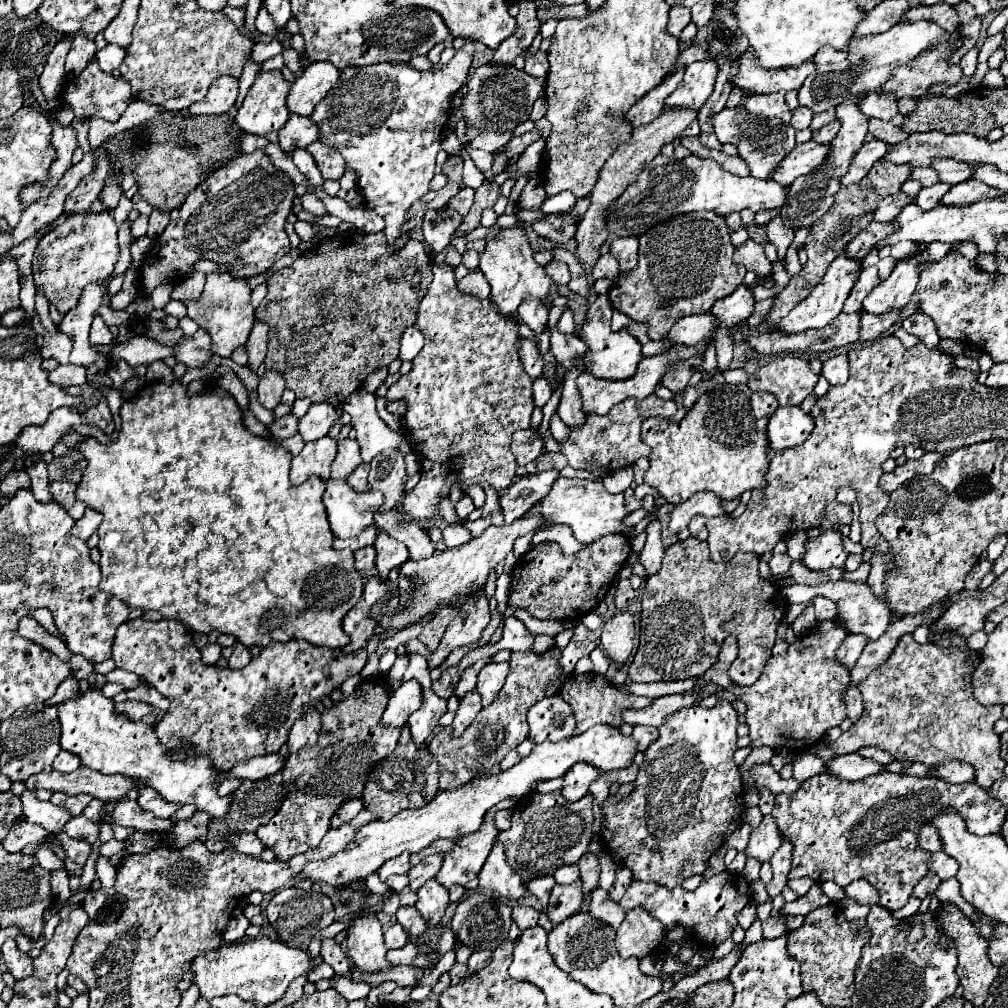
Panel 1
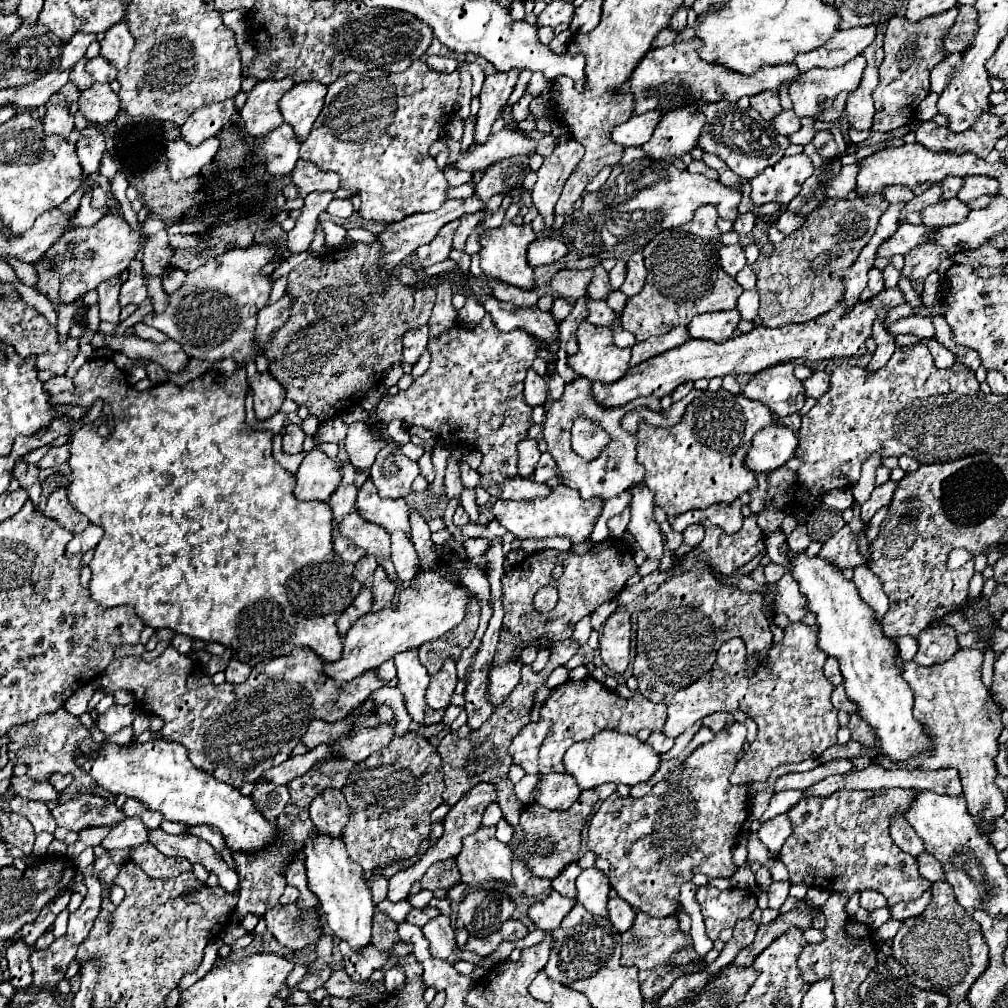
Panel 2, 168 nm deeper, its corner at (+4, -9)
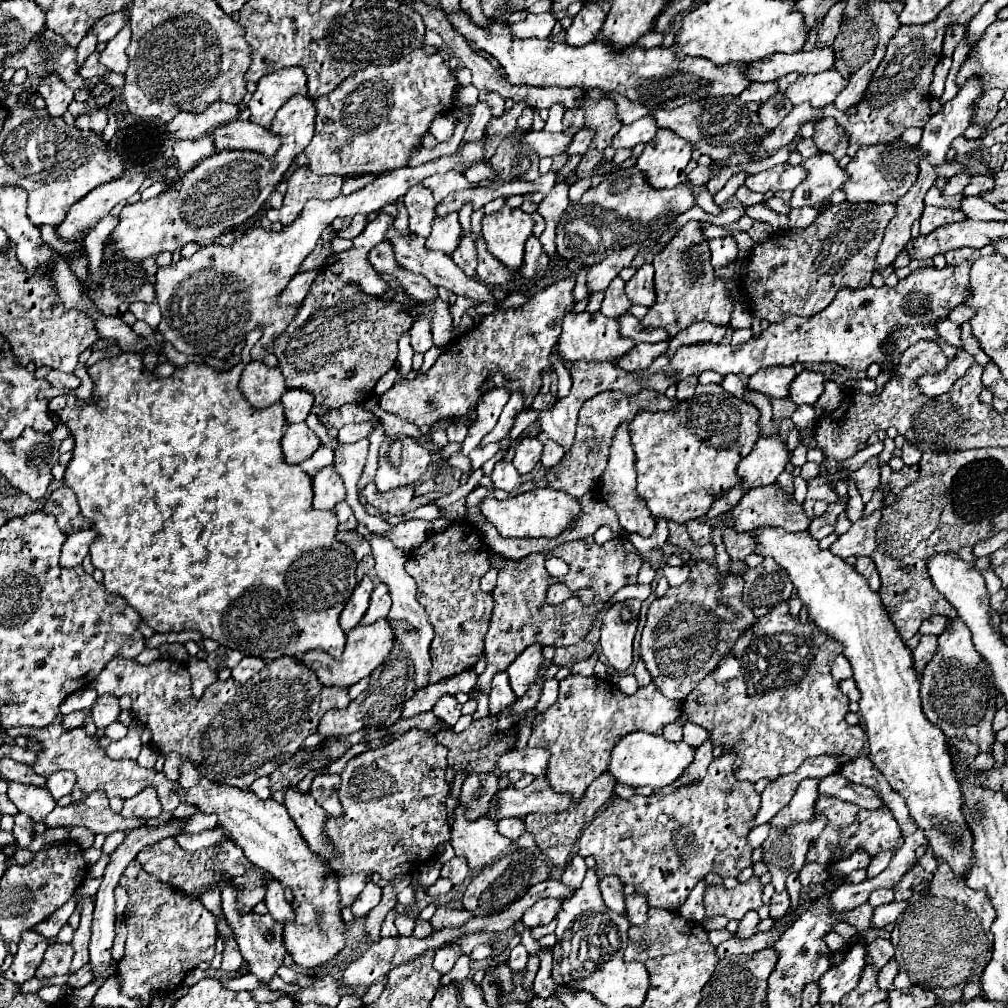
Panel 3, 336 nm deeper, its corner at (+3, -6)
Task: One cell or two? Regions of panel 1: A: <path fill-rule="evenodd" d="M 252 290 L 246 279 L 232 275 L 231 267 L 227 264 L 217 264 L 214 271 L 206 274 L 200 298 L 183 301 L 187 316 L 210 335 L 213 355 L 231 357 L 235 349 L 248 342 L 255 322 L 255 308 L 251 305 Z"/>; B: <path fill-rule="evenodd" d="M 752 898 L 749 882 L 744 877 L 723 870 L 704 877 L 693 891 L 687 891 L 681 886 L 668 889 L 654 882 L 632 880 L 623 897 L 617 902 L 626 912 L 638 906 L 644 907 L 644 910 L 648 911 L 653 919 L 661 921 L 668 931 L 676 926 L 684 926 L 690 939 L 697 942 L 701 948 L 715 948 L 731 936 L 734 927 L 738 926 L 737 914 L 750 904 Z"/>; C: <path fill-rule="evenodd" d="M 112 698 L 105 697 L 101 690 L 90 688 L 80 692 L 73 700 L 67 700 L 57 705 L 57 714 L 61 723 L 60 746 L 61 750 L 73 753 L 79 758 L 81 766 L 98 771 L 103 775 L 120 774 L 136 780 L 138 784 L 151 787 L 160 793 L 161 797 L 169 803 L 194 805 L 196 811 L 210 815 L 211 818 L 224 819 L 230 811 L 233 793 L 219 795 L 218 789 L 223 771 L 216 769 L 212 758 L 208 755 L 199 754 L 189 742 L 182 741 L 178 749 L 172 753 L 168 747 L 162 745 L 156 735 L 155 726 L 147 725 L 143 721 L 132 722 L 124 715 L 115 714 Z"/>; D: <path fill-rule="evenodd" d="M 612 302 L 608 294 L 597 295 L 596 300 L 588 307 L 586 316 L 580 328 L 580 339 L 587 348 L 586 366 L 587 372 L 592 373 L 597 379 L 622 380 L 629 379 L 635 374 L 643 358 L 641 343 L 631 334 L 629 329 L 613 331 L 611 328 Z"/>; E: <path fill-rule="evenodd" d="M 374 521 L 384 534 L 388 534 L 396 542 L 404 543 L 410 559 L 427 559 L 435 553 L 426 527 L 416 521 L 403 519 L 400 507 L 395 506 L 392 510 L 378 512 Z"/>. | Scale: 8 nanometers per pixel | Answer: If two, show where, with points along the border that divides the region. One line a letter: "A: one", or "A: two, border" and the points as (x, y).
A: one
B: one
C: one
D: one
E: one

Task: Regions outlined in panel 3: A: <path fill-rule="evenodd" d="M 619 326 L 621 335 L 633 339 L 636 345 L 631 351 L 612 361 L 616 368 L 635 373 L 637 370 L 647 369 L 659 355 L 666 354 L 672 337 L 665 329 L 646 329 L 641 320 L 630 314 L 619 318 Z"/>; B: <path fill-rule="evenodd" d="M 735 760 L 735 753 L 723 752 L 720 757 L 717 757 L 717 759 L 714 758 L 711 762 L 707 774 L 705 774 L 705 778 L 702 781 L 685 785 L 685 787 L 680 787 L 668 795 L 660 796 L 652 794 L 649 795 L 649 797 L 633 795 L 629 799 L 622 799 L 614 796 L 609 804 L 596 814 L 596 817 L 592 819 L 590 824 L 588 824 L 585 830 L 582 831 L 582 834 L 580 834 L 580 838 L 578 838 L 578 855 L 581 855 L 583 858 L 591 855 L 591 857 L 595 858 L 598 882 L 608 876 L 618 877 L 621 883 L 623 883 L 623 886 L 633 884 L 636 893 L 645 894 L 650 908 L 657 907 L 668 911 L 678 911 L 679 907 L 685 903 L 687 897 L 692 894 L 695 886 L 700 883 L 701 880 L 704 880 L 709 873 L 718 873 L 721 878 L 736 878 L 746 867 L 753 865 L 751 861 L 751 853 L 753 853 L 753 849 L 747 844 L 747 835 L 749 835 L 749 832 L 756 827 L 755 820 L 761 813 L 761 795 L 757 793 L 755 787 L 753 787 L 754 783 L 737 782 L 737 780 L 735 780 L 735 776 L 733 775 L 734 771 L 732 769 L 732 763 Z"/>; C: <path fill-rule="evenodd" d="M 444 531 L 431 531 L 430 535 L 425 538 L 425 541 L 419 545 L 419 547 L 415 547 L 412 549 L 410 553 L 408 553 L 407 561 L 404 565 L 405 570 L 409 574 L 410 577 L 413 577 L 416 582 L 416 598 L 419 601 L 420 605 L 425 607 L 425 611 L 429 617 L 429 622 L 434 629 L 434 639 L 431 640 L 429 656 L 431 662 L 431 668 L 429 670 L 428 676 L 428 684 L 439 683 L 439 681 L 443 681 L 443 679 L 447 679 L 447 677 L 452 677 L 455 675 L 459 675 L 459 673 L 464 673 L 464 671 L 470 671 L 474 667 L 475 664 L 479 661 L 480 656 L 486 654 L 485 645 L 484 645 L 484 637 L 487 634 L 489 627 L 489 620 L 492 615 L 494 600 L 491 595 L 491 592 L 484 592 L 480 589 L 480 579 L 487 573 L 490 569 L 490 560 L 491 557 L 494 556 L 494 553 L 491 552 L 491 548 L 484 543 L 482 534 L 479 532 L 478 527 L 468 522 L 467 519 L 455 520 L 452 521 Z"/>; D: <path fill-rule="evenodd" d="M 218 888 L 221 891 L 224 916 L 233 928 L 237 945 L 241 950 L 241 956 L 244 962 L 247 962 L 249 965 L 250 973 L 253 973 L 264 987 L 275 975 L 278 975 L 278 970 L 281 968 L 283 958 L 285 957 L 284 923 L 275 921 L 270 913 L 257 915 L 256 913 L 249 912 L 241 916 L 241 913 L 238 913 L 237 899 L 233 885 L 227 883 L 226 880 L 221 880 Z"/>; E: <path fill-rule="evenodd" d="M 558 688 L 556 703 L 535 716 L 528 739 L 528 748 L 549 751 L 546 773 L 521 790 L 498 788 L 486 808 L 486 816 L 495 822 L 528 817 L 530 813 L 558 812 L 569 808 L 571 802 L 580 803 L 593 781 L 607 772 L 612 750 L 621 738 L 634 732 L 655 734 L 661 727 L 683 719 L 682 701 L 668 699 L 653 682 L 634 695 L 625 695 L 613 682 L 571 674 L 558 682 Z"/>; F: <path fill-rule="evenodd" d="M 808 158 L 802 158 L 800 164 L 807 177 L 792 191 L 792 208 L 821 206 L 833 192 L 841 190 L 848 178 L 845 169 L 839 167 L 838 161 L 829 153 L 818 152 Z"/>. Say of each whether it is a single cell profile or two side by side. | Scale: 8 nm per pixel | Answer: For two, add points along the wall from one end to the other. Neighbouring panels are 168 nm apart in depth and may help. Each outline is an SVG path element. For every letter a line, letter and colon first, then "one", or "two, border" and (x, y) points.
A: two, border (668, 341), (663, 340), (654, 343), (638, 342), (636, 344)
B: one
C: one
D: one
E: two, border (544, 776), (554, 791), (567, 794), (572, 801)
F: one

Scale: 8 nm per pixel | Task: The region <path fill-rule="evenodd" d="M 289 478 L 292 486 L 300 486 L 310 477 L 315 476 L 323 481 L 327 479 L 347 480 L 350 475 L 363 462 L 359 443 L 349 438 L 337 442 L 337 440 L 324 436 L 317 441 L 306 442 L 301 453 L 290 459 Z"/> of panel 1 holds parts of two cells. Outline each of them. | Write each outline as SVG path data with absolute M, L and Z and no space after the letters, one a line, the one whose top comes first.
M329 436L306 442L301 453L290 459L289 478L292 486L300 486L312 476L326 482L331 478L331 466L337 451L337 440Z
M349 438L337 442L338 451L331 466L331 479L347 480L363 462L359 443Z

